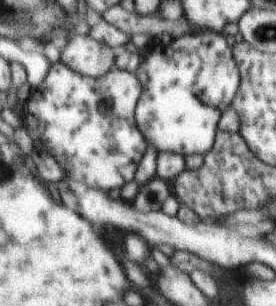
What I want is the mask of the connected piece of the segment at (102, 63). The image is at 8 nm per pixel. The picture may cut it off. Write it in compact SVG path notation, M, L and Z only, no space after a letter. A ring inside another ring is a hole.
M71 35L60 52L61 64L91 78L107 74L115 62L114 50L103 43L98 43L90 35Z

